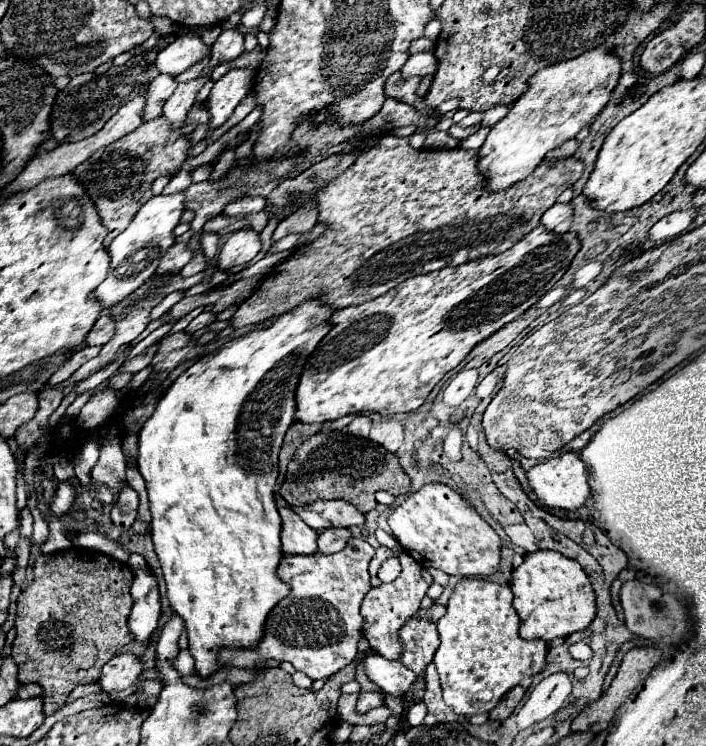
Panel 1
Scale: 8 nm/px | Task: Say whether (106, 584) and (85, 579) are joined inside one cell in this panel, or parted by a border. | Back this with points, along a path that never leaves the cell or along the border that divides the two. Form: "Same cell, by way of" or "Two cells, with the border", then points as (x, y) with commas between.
Same cell, by way of (96, 580)

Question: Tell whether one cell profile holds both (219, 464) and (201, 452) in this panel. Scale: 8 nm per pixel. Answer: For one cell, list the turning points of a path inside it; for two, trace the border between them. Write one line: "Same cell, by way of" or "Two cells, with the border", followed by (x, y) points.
Same cell, by way of (209, 463)

